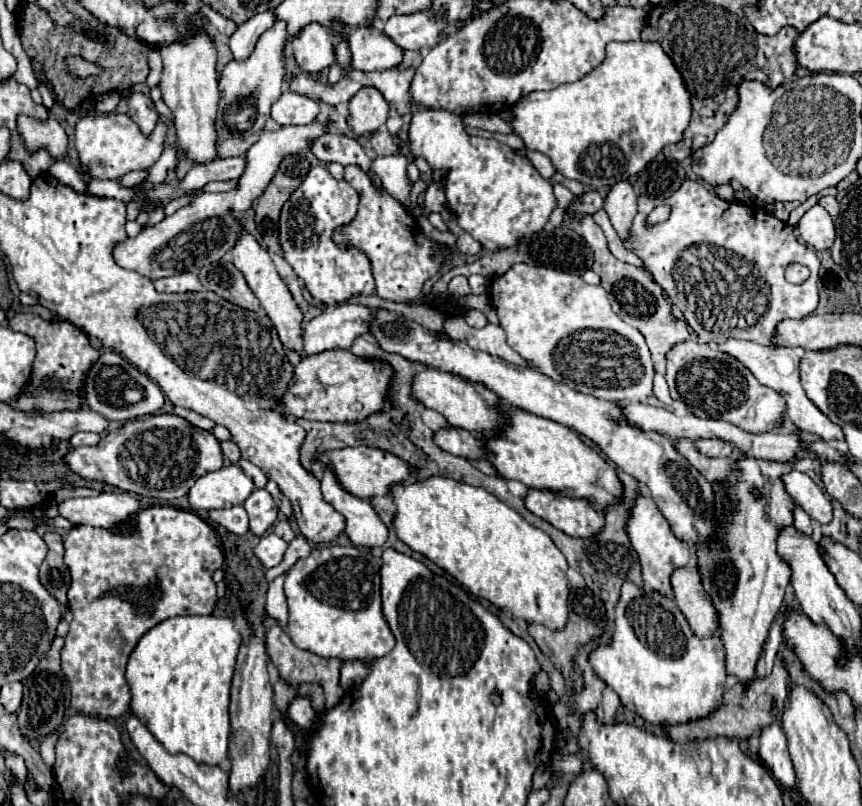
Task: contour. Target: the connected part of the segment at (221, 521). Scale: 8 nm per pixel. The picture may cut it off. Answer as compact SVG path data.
M240 505L230 507L230 509L212 509L212 511L208 511L208 517L212 521L216 521L218 525L226 527L230 533L244 535L248 531L248 515L246 515L244 507L240 507Z

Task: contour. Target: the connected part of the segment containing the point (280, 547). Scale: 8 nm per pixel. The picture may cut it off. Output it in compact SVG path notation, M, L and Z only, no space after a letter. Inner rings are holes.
M268 533L254 547L254 555L260 559L260 563L264 567L270 569L270 567L274 567L274 565L278 565L282 561L282 557L286 553L286 545L288 543L284 539L280 539L276 533Z

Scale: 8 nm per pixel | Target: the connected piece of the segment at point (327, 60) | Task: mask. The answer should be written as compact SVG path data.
M310 23L302 29L298 37L290 41L296 63L306 73L320 73L330 67L336 59L334 47L330 43L330 31L318 23Z

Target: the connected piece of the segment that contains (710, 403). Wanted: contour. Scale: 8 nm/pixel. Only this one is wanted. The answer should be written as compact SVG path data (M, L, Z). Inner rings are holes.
M694 337L686 339L670 353L666 353L666 381L674 401L682 401L692 415L724 419L750 433L774 431L782 427L786 403L784 399L756 381L756 377L734 357L698 343Z

